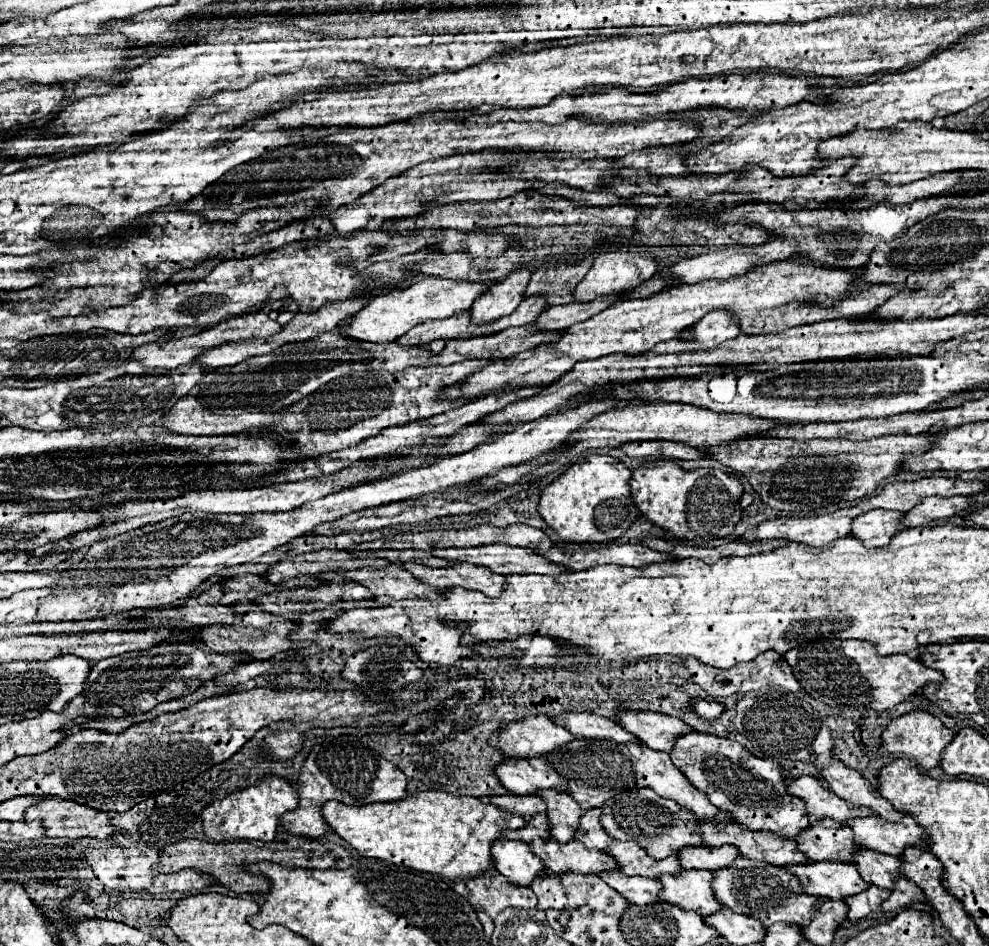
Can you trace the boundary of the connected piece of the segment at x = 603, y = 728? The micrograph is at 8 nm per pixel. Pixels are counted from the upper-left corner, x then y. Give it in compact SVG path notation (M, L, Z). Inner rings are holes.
M565 713L557 719L561 727L565 727L575 737L587 737L587 739L607 739L613 743L641 743L633 733L617 725L617 721L599 717L595 713Z

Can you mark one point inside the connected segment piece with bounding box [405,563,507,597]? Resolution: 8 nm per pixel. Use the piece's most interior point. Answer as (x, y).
(470, 576)

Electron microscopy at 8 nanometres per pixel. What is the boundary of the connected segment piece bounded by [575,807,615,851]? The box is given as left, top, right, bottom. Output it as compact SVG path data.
M599 807L583 813L579 829L575 831L575 839L581 841L587 849L597 849L597 851L605 851L615 841L601 827L601 809Z

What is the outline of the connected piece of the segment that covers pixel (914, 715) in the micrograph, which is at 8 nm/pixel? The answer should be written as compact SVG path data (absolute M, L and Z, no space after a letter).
M911 711L905 713L897 719L893 719L887 729L881 735L881 745L879 745L879 755L901 755L913 759L919 767L923 769L933 769L941 765L941 755L943 749L951 743L953 731L947 729L937 717L929 715L927 711Z

